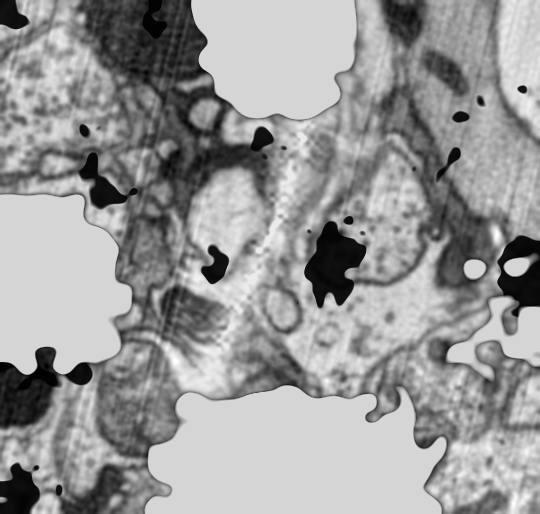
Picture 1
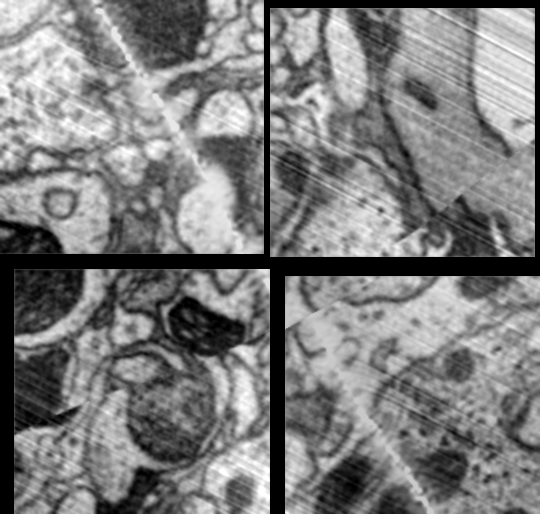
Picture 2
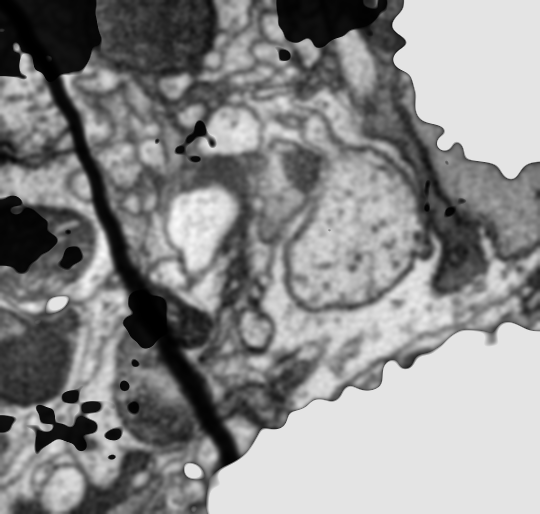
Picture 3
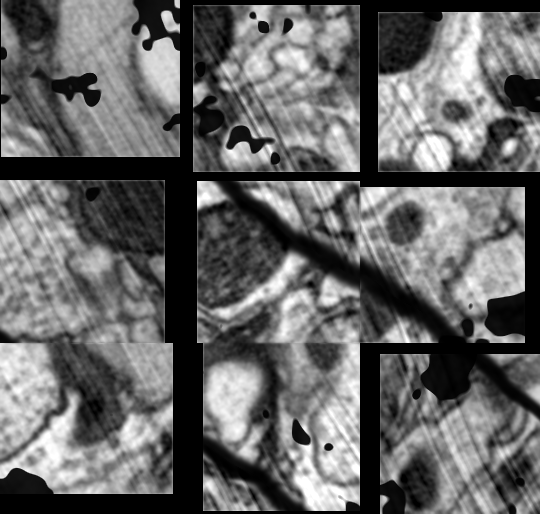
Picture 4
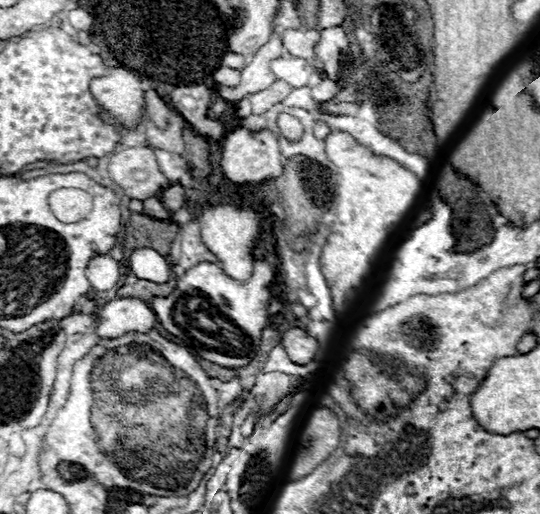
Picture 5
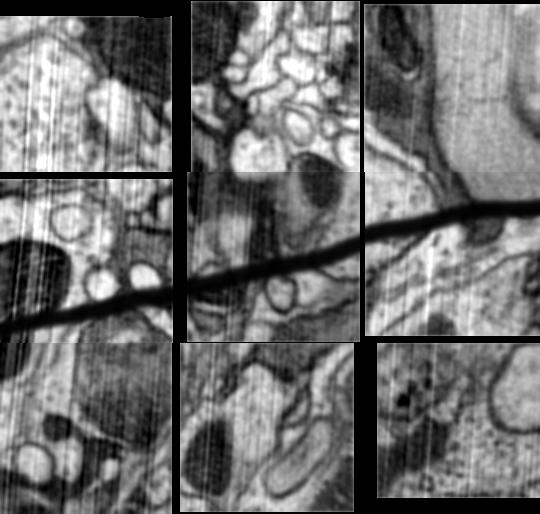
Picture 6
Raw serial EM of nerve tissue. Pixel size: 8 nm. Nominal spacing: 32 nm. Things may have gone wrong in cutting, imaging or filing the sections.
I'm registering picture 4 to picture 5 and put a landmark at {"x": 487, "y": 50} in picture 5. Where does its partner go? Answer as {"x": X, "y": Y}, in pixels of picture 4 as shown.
{"x": 108, "y": 16}

